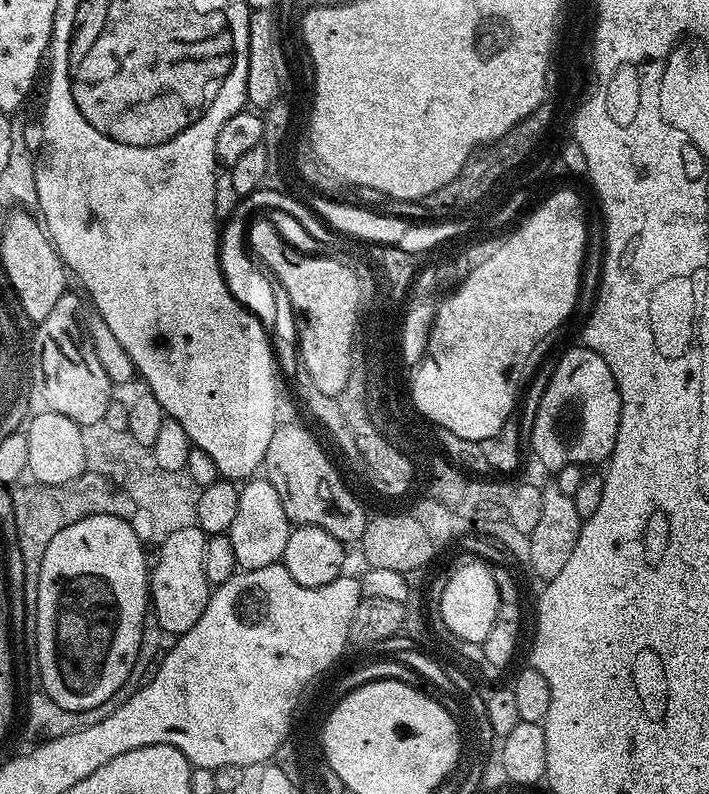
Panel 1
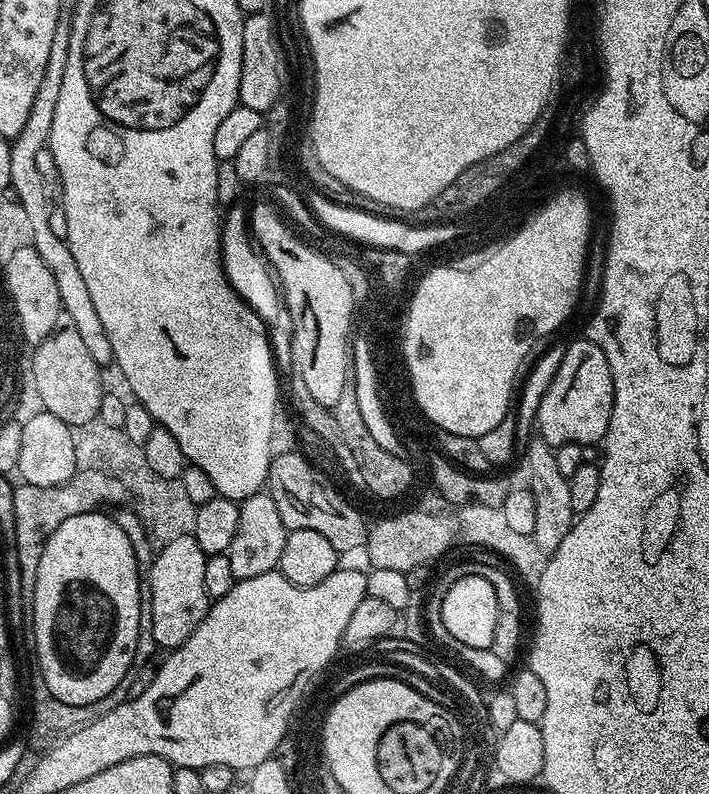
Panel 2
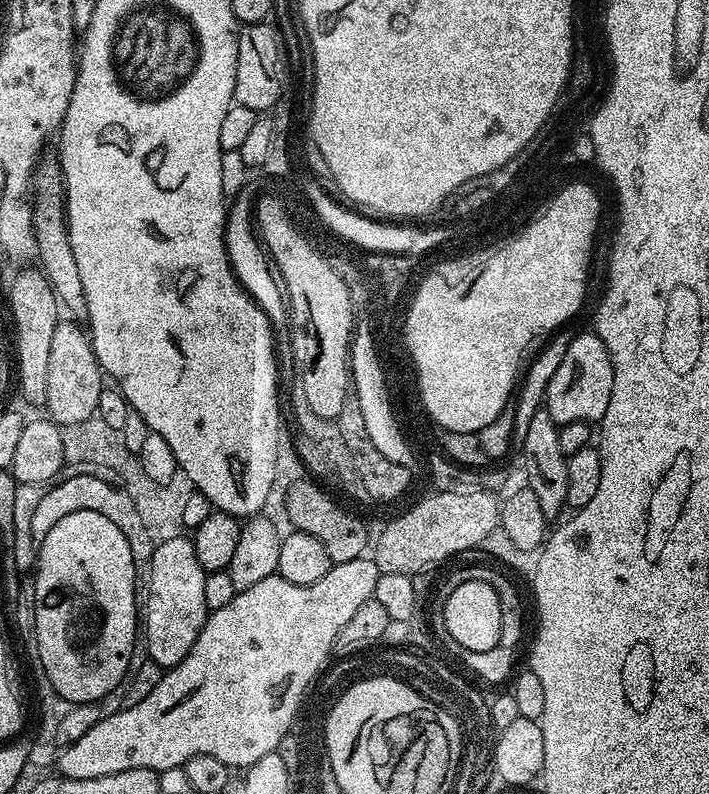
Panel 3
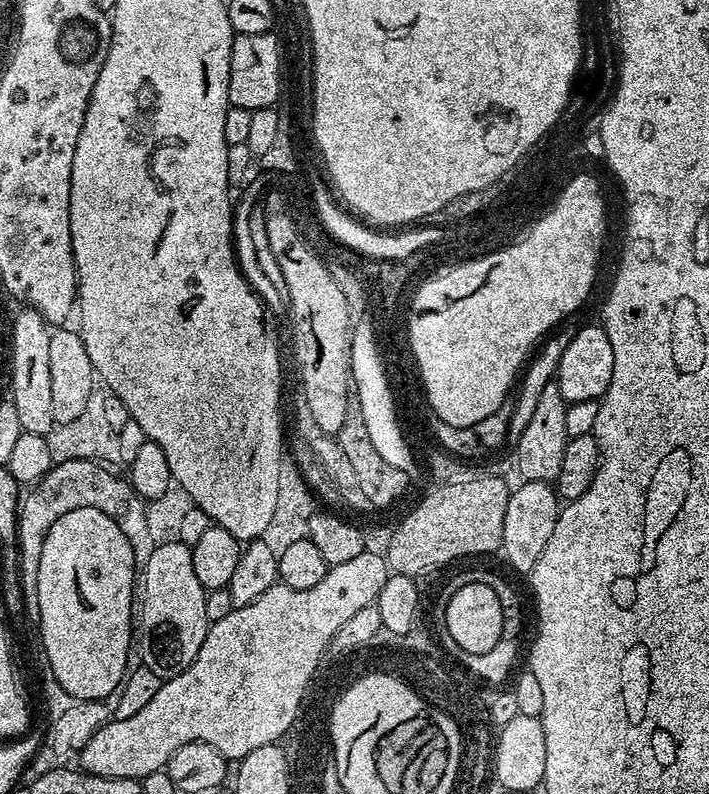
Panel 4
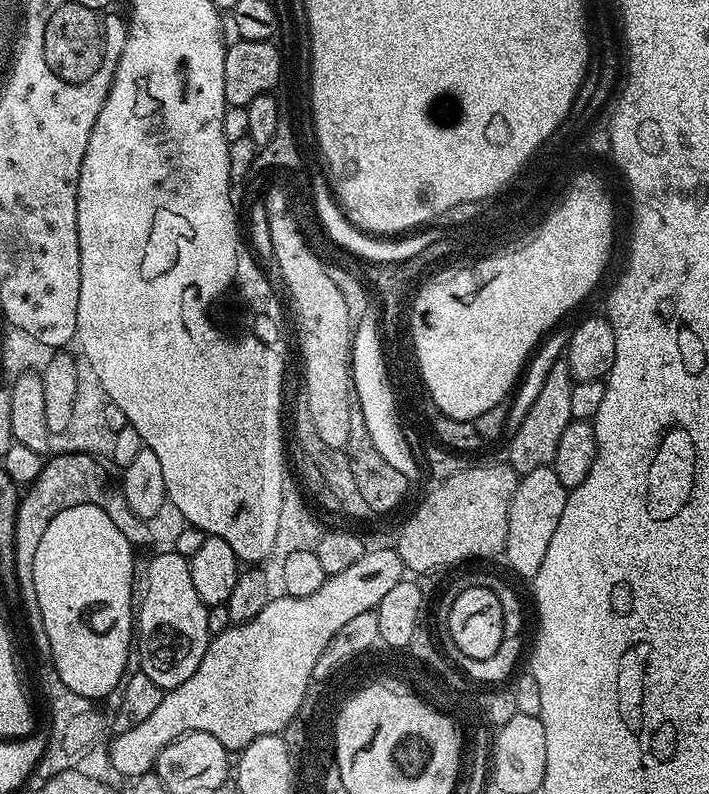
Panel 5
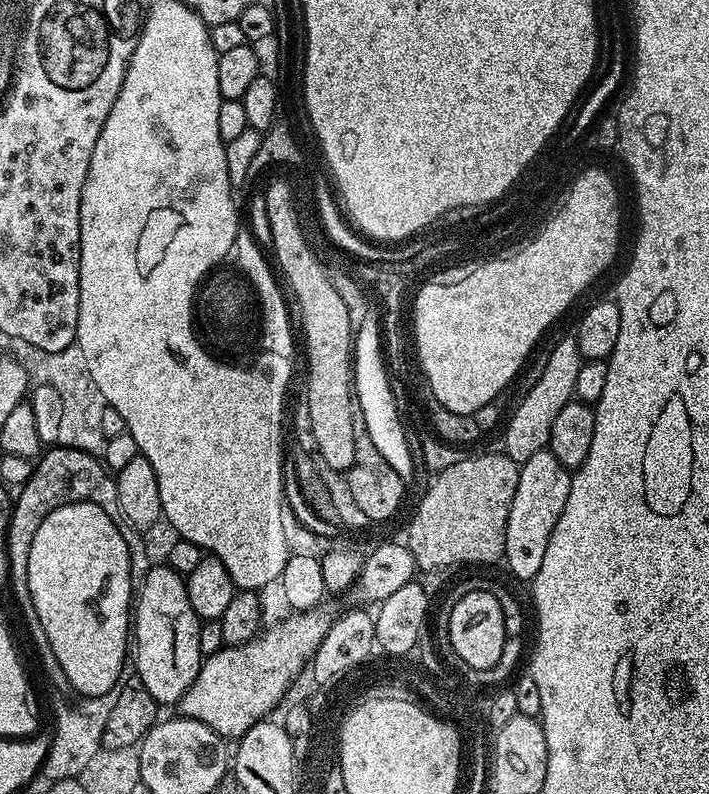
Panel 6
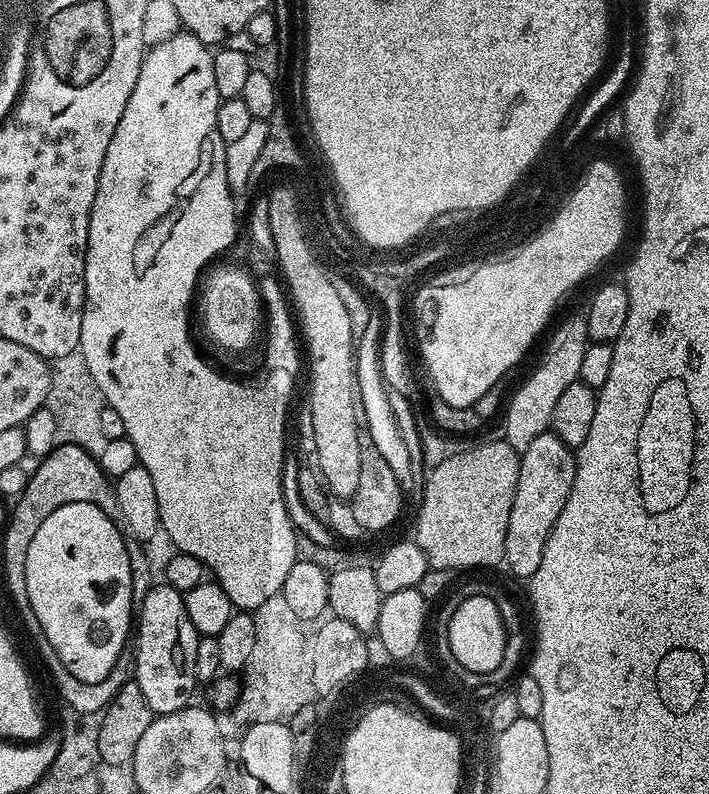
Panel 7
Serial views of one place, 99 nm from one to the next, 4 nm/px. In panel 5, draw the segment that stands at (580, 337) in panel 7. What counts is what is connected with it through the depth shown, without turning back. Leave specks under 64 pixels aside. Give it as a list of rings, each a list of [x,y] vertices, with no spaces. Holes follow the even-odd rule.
[[[560,358],[557,364],[548,368],[532,405],[524,412],[512,441],[508,444],[507,463],[516,469],[517,473],[523,474],[535,468],[547,468],[554,458],[554,450],[558,450],[558,438],[562,438],[562,430],[571,422],[570,414],[570,390],[573,386],[570,366],[567,359]]]

